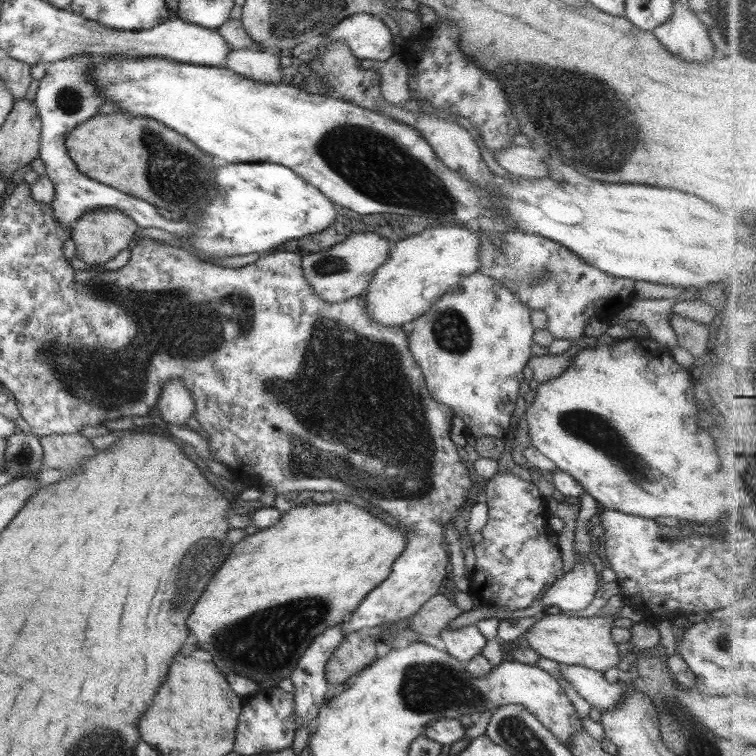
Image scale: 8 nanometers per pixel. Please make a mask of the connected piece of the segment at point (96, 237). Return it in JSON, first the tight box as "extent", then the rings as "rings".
{"extent":[70,208,139,264],"rings":[[[96,208],[91,212],[85,212],[73,222],[70,228],[70,239],[74,242],[75,257],[81,262],[103,264],[128,249],[138,231],[139,227],[122,212],[114,208]]]}

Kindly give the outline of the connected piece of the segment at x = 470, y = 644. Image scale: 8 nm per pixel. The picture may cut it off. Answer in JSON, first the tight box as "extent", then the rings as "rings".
{"extent":[439,625,486,662],"rings":[[[475,625],[454,629],[447,627],[439,633],[439,638],[443,641],[444,651],[449,656],[465,662],[479,655],[486,642]]]}

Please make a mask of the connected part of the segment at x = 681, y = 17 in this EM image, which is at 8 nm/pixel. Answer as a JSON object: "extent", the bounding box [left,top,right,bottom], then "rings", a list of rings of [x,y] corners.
{"extent":[651,2,717,64],"rings":[[[685,2],[673,4],[668,22],[657,26],[651,34],[673,56],[687,62],[705,64],[717,55],[707,26],[699,22]]]}

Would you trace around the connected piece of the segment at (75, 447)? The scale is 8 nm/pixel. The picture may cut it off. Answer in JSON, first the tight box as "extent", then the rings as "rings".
{"extent":[38,433,95,474],"rings":[[[67,433],[62,435],[47,435],[38,439],[43,452],[43,467],[55,468],[65,474],[75,474],[79,467],[81,467],[81,460],[91,456],[95,450],[89,443],[88,438],[77,433]]]}

